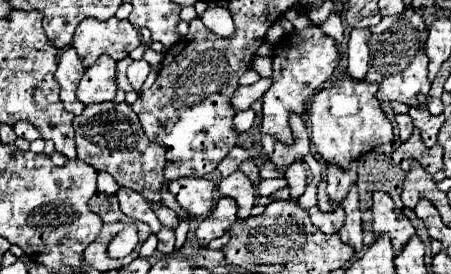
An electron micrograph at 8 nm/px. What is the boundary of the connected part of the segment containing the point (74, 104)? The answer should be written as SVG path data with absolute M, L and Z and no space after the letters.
M65 48L65 52L61 54L59 60L59 68L55 72L55 80L61 84L61 102L65 104L65 110L71 114L81 114L83 112L83 104L75 98L75 88L83 76L85 68L81 64L81 60L77 58L75 48Z

